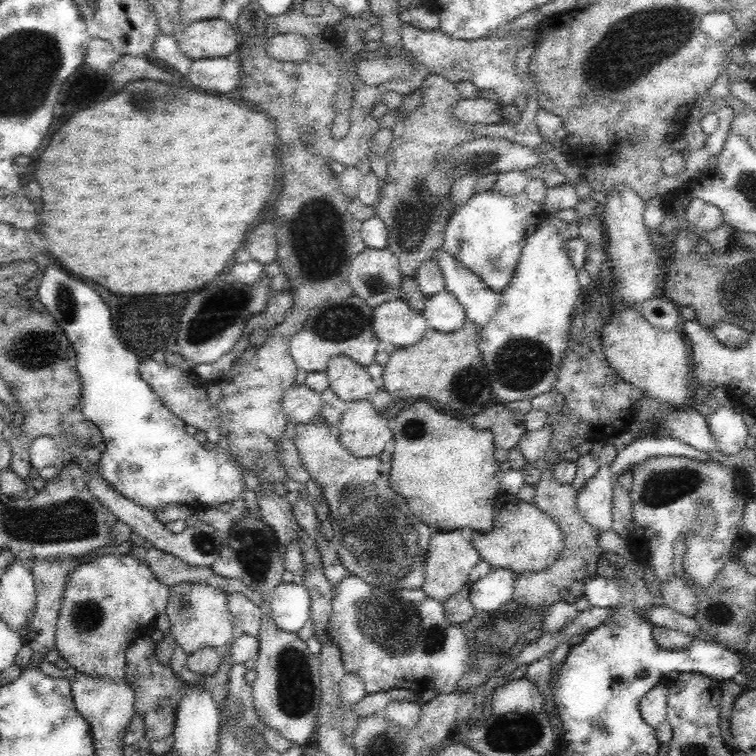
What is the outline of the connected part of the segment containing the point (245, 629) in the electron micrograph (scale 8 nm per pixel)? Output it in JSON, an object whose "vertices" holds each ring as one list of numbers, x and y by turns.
{"vertices":[[232,592,228,595,228,610,235,618,239,633,258,637,261,622,261,607,254,604,245,594]]}

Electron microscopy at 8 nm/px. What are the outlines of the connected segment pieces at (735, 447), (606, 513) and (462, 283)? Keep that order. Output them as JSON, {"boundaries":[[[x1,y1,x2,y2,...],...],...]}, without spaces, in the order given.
{"boundaries":[[[720,406,706,417,718,451,730,455,745,448,751,423,747,415,733,407]],[[600,465,594,476,576,492,579,513,601,533,612,530,613,479,610,465]],[[445,248,436,250,434,259,442,269,445,290,464,307,465,315,470,322,479,328,484,328,496,312,502,294,487,289,478,275,463,266]]]}

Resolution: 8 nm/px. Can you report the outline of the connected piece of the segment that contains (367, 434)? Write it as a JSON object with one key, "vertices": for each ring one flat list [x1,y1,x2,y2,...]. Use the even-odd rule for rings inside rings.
{"vertices":[[366,399,351,402,351,407,342,413,336,425,340,443,346,447,349,453,358,458,380,457,381,452,393,441,391,423,382,418,372,403]]}

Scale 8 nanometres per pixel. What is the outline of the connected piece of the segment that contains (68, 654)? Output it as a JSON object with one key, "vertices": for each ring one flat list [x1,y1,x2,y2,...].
{"vertices":[[130,553,104,555,93,562,78,565,66,581,57,618,56,649,78,673,120,681,125,678,127,649,154,627,157,616,165,612,168,594,169,586,154,576,148,563,134,558]]}

